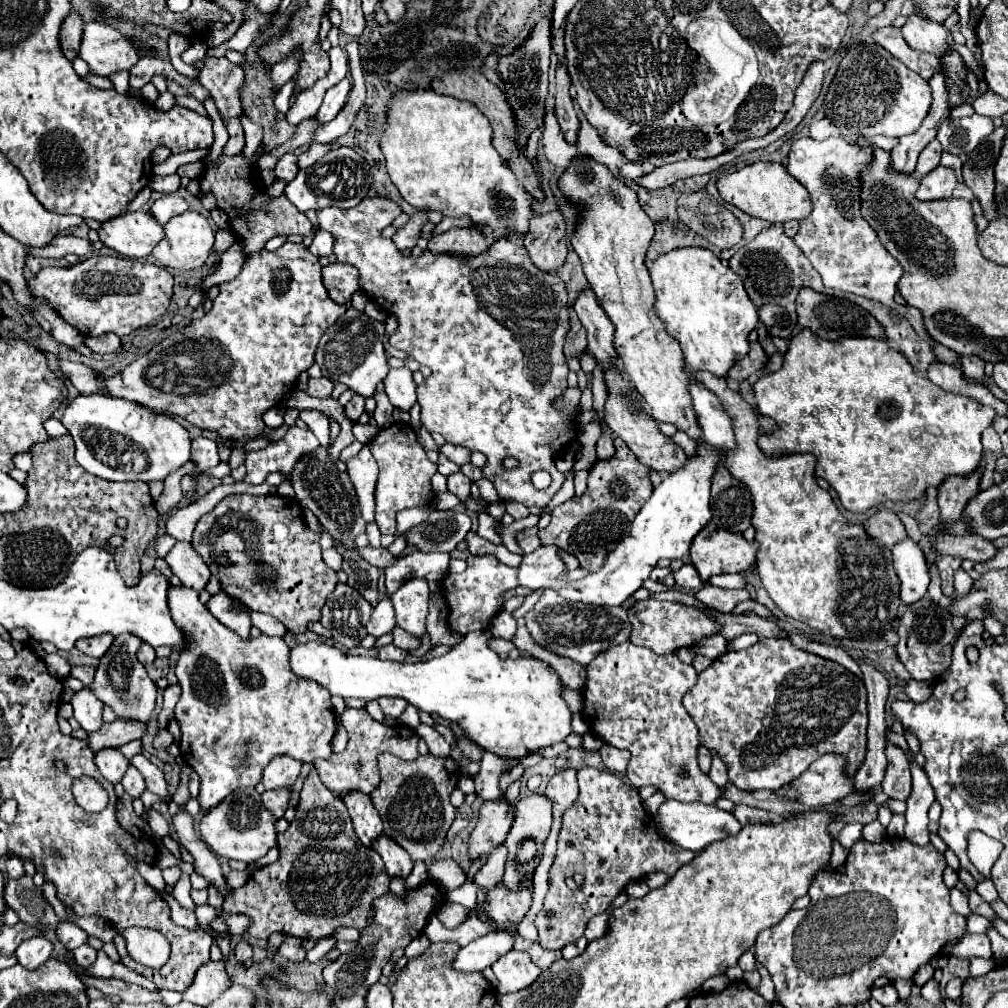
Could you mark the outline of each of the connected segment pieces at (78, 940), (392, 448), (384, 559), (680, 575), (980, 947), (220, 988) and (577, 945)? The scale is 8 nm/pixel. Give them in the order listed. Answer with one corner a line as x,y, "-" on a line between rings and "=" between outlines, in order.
61,923
61,927
59,927
57,933
59,933
61,943
65,943
65,947
67,947
69,951
77,949
79,945
87,943
87,939
89,939
89,935
87,935
81,927
77,927
77,925
73,925
73,923
=
393,423
385,429
379,429
379,433
369,443
369,449
381,469
379,479
377,479
377,489
375,489
375,501
377,501
375,521
381,529
381,533
393,535
397,529
395,515
401,509
429,505
433,501
435,493
431,491
429,479
437,471
437,465
433,465
427,459
427,453
423,451
423,447
417,441
415,429
409,425
401,425
401,423
=
367,547
367,549
361,549
361,555
369,561
369,563
373,563
377,569
385,569
385,567
389,567
393,561
395,561
395,557
393,555
389,555
387,553
387,549
373,549
373,547
=
683,565
679,571
673,573
673,577
675,577
675,585
683,591
693,591
703,585
697,575
697,569
693,565
=
963,935
961,941
951,949
949,955
959,955
959,957
981,957
981,959
993,959
991,951
991,941
987,935
=
207,961
197,971
193,985
183,993
183,999
205,1007
213,999
217,999
217,995
221,995
229,985
231,985
231,981
227,979
225,963
223,961
=
579,937
577,941
573,941
573,943
569,943
569,945
565,945
565,947
561,949
563,959
573,959
573,957
581,955
581,953
585,951
585,947
587,947
587,939
585,939
585,937

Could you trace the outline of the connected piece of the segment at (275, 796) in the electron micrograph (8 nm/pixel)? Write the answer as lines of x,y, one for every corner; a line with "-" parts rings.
271,789
271,791
265,791
261,795
265,807
273,813
275,819
281,819
287,805
289,805
289,799
291,799
291,791
289,789

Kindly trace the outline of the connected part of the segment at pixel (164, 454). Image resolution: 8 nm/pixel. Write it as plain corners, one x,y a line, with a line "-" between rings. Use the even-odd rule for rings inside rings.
79,395
67,405
61,423
67,427
69,435
75,441
77,463
85,471
107,481
163,481
171,471
179,469
191,459
191,439
183,425
163,413
153,413
151,409
145,409
143,405
127,399
105,395

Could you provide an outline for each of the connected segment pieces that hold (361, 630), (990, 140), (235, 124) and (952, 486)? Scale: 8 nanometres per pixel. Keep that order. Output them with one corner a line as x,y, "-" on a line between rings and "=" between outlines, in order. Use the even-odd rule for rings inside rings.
337,585
329,595
319,623
333,633
333,641
345,649
359,647
367,637
365,623
371,617
371,605
349,585
=
1005,127
995,129
963,161
963,179
965,179
965,185
979,199
979,203
983,207
983,215
989,221
993,221
997,217
997,209
995,209
995,203
993,203
993,189
995,189
993,167
995,167
995,161
999,157
999,151
1003,147
1005,135
1007,135
=
209,57
199,71
199,83
211,93
215,99
215,105
225,121
225,127
229,131
229,141
223,149
225,155
237,155
241,153
245,145
243,127
239,123
239,115
243,115
239,91
245,85
245,71
239,65
229,63
227,59
=
985,457
981,459
979,467
965,475
965,477
947,477
941,487
939,487
939,509
941,509
941,517
945,523
953,523
961,517
965,503
979,491
979,481
985,469

